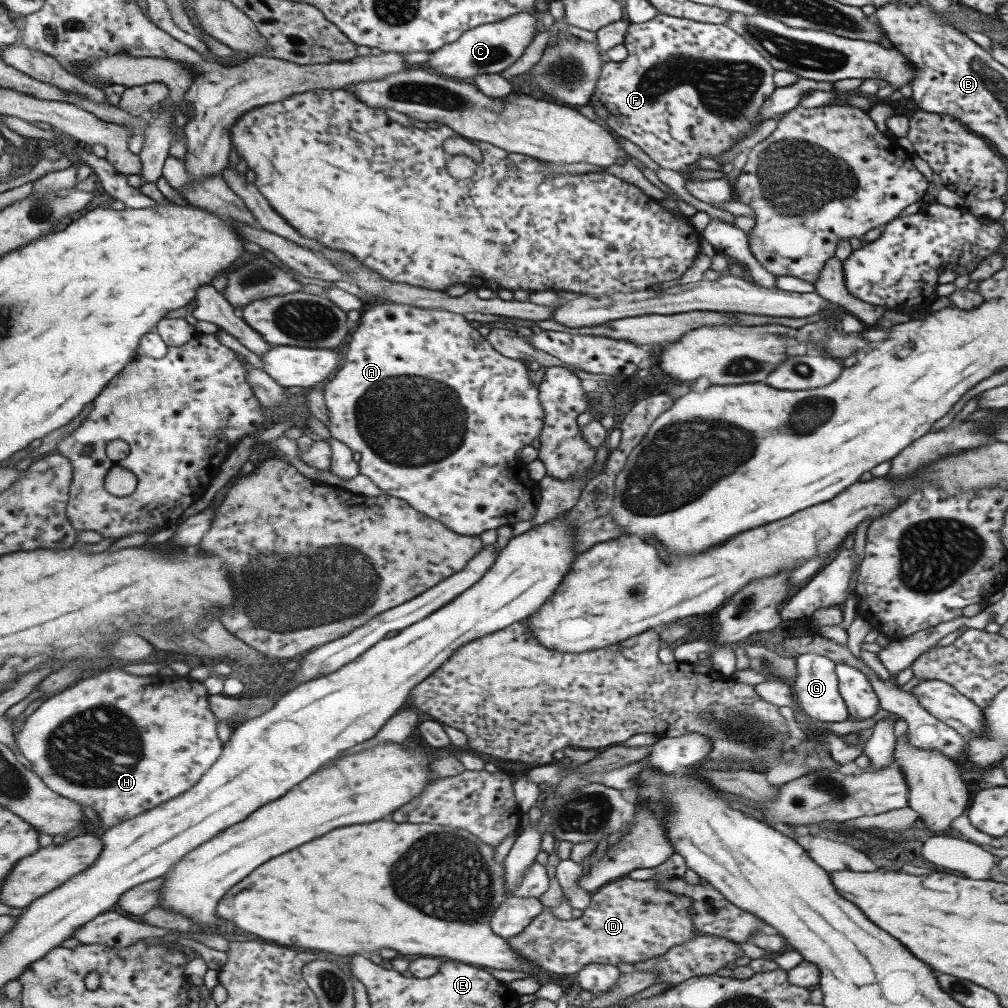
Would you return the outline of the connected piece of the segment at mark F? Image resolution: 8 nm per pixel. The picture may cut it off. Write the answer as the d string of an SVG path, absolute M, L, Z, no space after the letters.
M657 13L647 22L629 23L622 43L627 51L625 60L608 60L601 66L588 105L615 135L637 146L654 164L666 170L685 173L696 160L715 157L735 141L750 136L760 118L760 108L774 91L773 67L721 23L695 22Z

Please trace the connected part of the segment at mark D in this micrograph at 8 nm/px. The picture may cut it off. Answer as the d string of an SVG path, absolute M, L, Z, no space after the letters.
M623 876L591 893L590 903L582 910L580 917L572 920L556 920L552 910L544 907L543 912L521 934L508 938L508 943L520 956L555 974L573 974L579 972L586 964L616 966L624 962L633 965L653 956L661 956L672 946L683 944L698 934L688 913L690 906L689 897L677 896L663 888L657 888L655 881L651 879L633 880Z

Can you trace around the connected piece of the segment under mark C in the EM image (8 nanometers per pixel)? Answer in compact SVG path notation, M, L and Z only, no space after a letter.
M519 13L505 20L468 30L459 40L431 53L423 67L431 67L443 74L461 79L474 79L483 73L501 73L524 56L529 45L535 40L538 29L542 29L542 24L538 28L538 22L538 13Z

